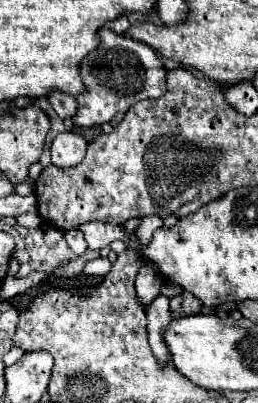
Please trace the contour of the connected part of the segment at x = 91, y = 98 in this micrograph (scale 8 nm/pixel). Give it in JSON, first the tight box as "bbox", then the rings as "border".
{"bbox":[73,29,165,127],"border":[[[109,29],[99,33],[101,47],[95,49],[81,63],[81,75],[87,91],[77,97],[79,111],[73,123],[79,127],[93,127],[113,119],[115,113],[127,113],[127,109],[143,99],[159,99],[165,93],[165,73],[159,55],[149,45],[135,41],[131,37],[117,35]]]}

